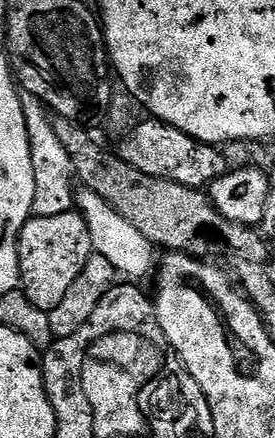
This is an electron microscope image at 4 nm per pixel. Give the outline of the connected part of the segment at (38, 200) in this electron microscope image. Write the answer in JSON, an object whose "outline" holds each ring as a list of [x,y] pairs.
{"outline":[[[23,95],[25,121],[31,134],[31,152],[33,153],[33,173],[35,188],[33,189],[33,205],[31,213],[34,217],[57,217],[57,213],[69,213],[76,210],[77,176],[75,163],[68,149],[61,145],[57,130],[53,125],[53,115],[35,95]]]}

